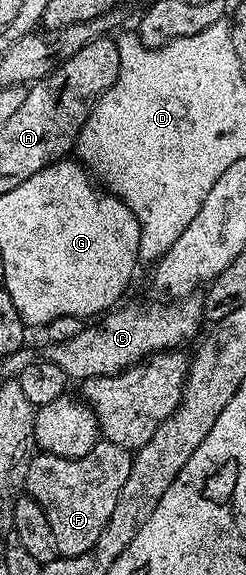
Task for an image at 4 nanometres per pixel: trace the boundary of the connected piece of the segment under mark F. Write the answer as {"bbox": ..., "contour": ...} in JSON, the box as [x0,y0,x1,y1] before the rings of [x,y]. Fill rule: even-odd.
{"bbox":[25,439,131,556],"contour":[[[102,439],[89,455],[81,455],[77,459],[42,451],[32,457],[25,493],[41,503],[41,511],[45,511],[49,527],[53,527],[59,556],[85,555],[85,551],[97,543],[101,531],[105,531],[105,523],[109,523],[109,515],[113,515],[117,495],[121,495],[121,487],[125,487],[125,479],[129,479],[131,458],[128,450]]]}

